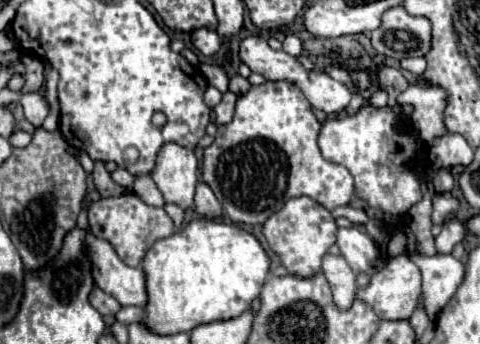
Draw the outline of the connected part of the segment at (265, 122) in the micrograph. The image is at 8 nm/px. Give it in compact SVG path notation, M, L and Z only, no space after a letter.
M279 80L251 86L247 94L237 98L233 120L225 126L219 126L215 142L205 148L201 176L205 184L215 192L225 214L237 224L263 224L271 214L281 210L281 200L285 202L295 196L309 196L327 210L335 210L337 206L351 202L355 184L351 172L345 166L333 164L321 156L317 146L319 132L321 122L315 118L311 104L293 82Z

